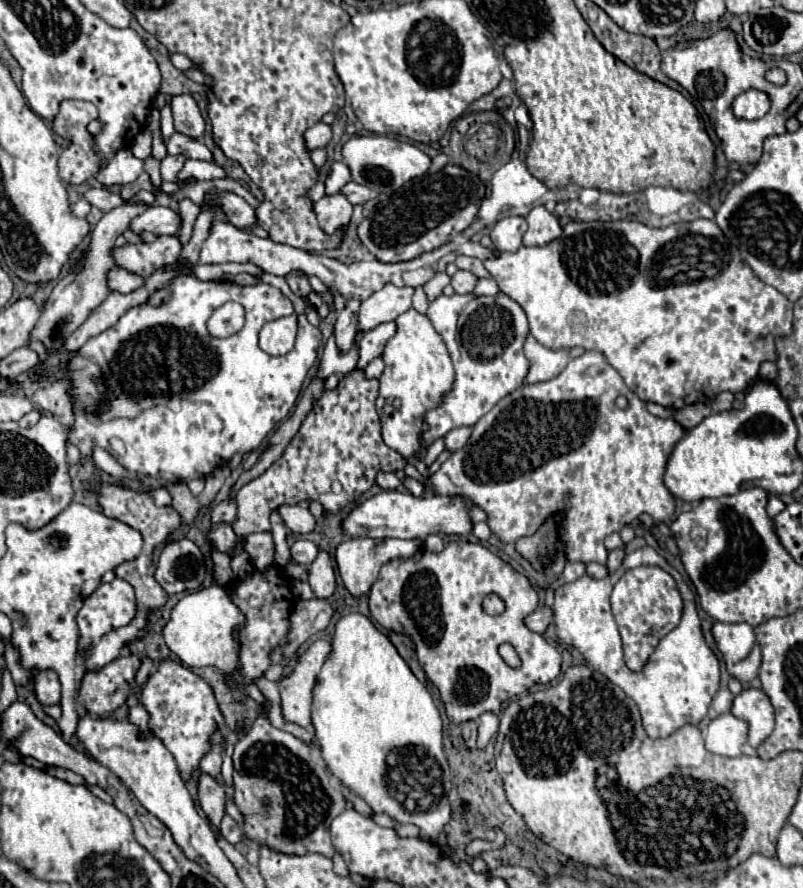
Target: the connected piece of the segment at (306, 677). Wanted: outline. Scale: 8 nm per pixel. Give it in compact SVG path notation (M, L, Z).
M315 640L297 660L295 670L279 680L281 690L281 712L287 722L297 722L301 726L311 724L311 694L317 674L331 654L331 644L327 640Z

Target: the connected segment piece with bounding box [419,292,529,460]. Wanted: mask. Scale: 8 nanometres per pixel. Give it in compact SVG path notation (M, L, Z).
M499 292L497 296L479 296L479 298L473 298L473 294L463 294L463 296L441 294L429 304L427 316L435 326L435 330L441 334L451 354L455 382L453 388L443 394L441 406L427 410L423 418L429 428L421 434L421 444L423 444L419 452L421 460L425 458L427 448L437 438L443 438L447 432L455 428L473 426L503 396L519 388L529 370L529 360L523 354L523 342L529 332L527 316L523 308L519 308L519 304L515 304L515 300L511 300L509 296L503 296L503 292Z

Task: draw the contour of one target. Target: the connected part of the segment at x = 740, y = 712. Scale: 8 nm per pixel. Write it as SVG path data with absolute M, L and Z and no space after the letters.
M745 688L735 700L731 714L745 720L749 726L749 744L757 748L771 732L775 726L773 720L773 706L769 698L765 696L763 690L753 690Z

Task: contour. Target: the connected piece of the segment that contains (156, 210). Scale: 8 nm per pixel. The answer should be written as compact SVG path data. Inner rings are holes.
M149 206L143 214L133 218L129 226L129 230L133 230L135 234L153 232L155 236L175 234L177 228L179 228L179 216L163 206Z

